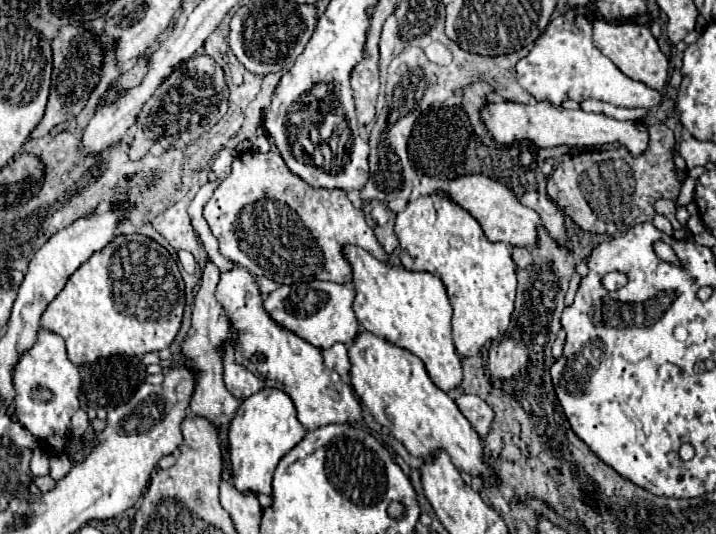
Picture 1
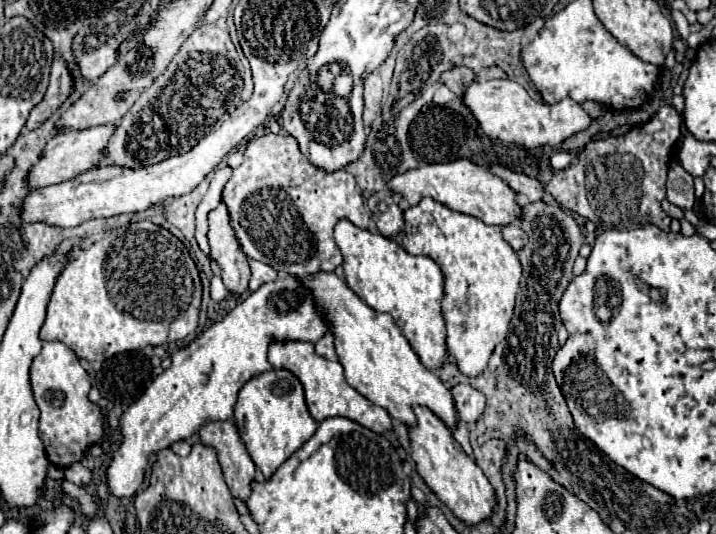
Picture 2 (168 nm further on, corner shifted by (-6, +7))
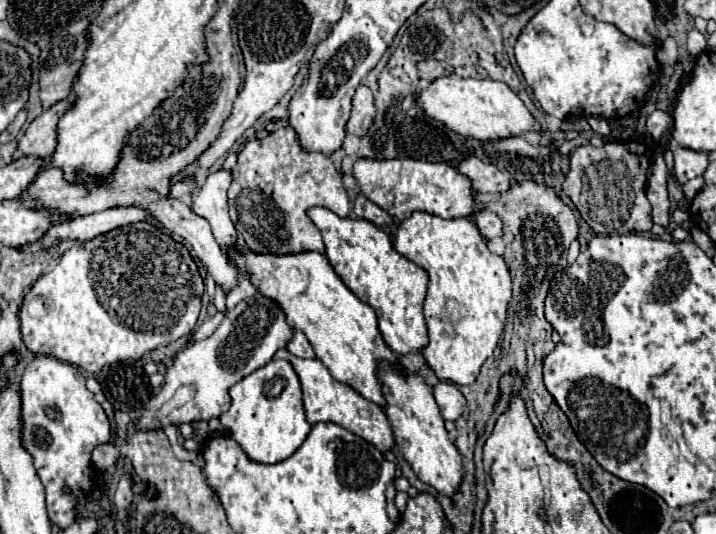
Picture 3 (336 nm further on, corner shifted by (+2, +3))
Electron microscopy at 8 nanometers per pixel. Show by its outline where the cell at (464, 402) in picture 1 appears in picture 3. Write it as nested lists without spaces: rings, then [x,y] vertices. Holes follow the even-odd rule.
[[[441,381],[433,387],[433,397],[441,409],[441,417],[455,421],[463,409],[465,409],[465,397],[463,393],[457,389],[455,383],[449,381]]]

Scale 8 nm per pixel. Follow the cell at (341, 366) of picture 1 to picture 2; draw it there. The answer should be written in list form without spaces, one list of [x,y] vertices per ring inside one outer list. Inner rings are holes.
[[[327,331],[327,335],[315,343],[315,353],[321,355],[321,357],[325,357],[325,359],[337,361],[337,353],[335,353],[335,335],[333,335],[331,331]]]

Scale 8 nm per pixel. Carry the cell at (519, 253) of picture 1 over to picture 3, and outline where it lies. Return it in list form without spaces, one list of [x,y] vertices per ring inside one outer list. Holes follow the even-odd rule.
[[[481,207],[479,211],[475,211],[473,219],[475,219],[475,225],[483,237],[491,239],[491,237],[503,235],[503,225],[499,223],[499,217],[495,213],[491,213],[487,207]]]

